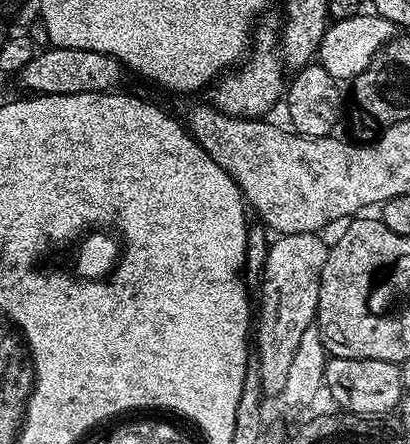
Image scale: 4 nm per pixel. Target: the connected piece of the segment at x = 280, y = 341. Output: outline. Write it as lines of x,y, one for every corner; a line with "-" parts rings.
280,234
267,247
267,259
263,269
263,280
257,291
257,317
253,322
253,352
261,362
261,388
264,395
282,395
296,355
297,344
309,324
316,321
319,312
319,285
321,268
325,268
328,243
322,242
319,234

